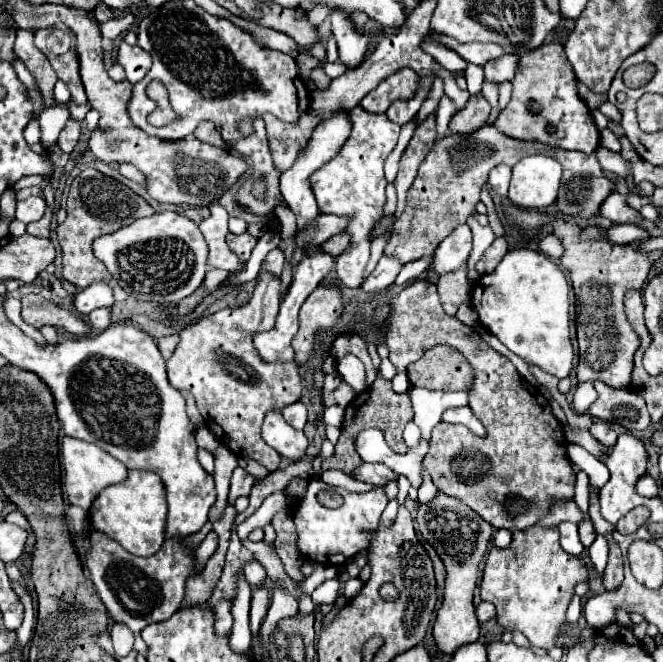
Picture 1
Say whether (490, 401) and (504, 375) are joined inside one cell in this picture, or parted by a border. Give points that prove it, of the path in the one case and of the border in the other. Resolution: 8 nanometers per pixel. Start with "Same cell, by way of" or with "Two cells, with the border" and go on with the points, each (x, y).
Same cell, by way of (500, 389)

